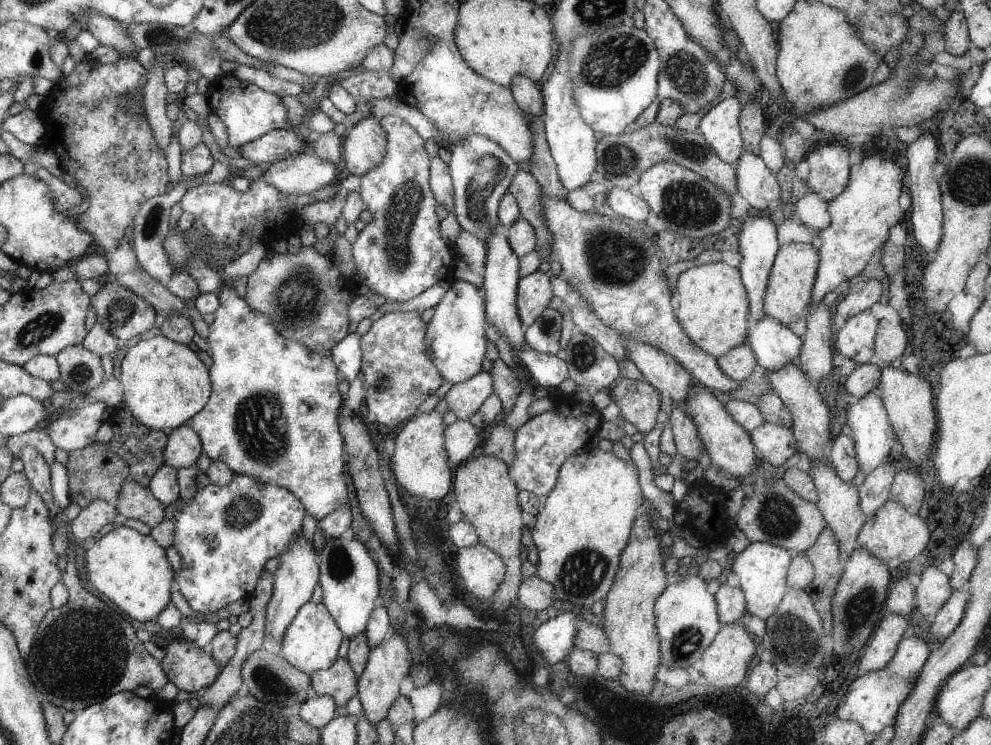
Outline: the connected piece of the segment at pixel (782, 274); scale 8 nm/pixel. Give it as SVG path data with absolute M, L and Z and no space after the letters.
M785 244L775 256L769 284L763 296L763 312L767 318L783 324L789 328L789 324L797 322L803 310L811 306L811 288L815 284L815 272L819 264L819 252L813 244Z

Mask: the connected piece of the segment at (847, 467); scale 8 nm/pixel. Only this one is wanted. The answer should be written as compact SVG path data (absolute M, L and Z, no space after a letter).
M841 432L837 438L833 438L827 462L829 462L829 466L833 466L833 470L837 472L837 476L843 482L847 482L847 484L851 482L851 478L859 470L859 464L855 458L853 438L847 432Z

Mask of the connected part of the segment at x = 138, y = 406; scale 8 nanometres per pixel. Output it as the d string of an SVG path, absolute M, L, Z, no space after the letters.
M153 332L153 334L149 334L147 340L143 338L133 348L129 348L125 352L125 356L121 358L121 366L119 366L119 384L123 388L121 404L127 406L129 412L133 414L133 418L137 422L141 422L145 428L169 434L171 430L187 424L193 416L197 416L197 412L201 412L207 406L207 402L211 398L209 390L213 390L213 386L209 386L209 380L211 378L207 378L207 368L187 346L169 342L169 338Z

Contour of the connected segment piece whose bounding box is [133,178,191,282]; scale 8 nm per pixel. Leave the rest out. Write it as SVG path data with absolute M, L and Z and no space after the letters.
M183 178L181 182L173 184L165 194L155 196L155 198L147 200L145 204L141 204L141 210L137 212L137 216L133 220L133 250L135 250L137 262L151 278L155 278L159 282L167 282L173 276L173 266L169 264L167 254L163 250L163 238L169 232L167 230L169 228L169 210L175 202L179 202L185 196L185 188L187 188L189 180L191 178Z

